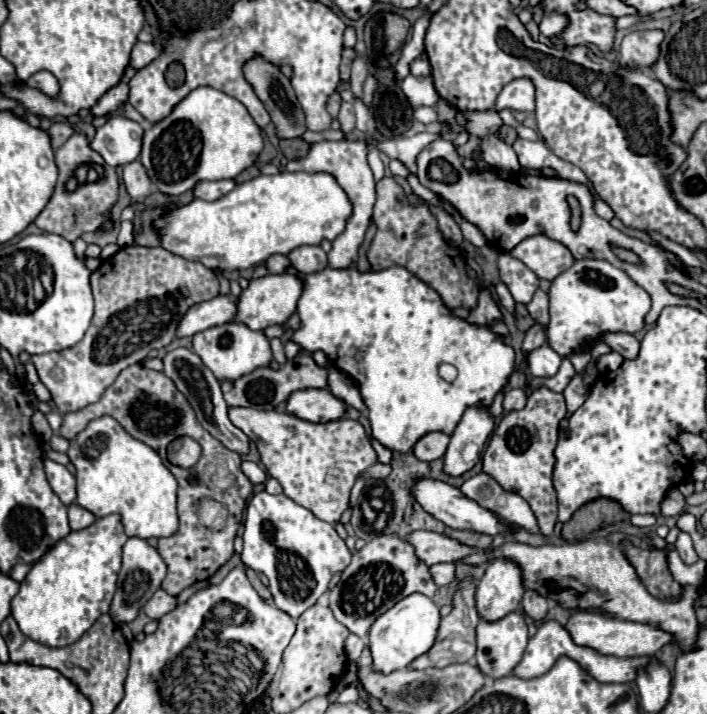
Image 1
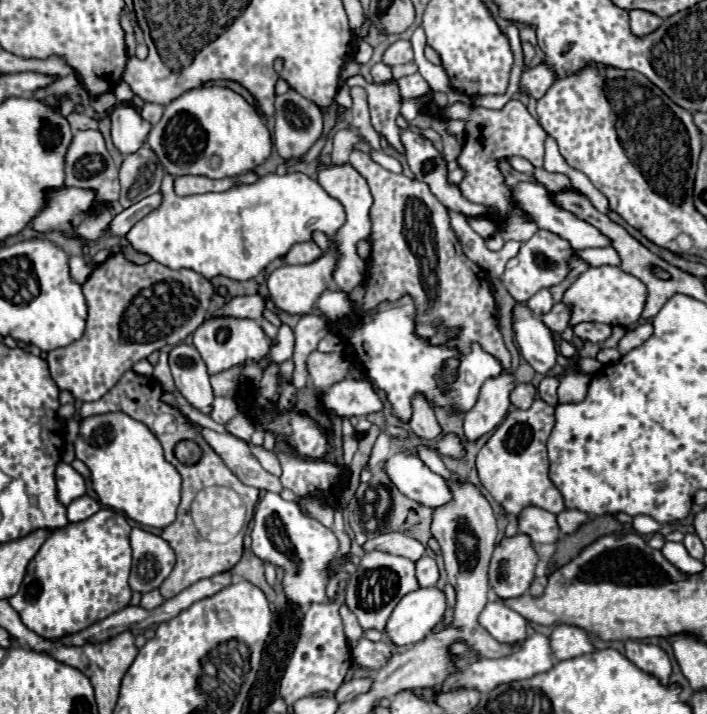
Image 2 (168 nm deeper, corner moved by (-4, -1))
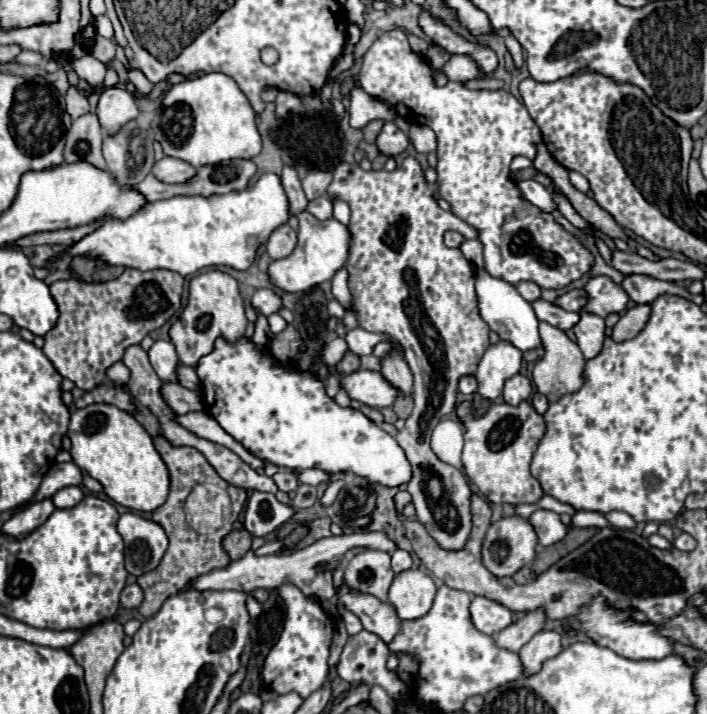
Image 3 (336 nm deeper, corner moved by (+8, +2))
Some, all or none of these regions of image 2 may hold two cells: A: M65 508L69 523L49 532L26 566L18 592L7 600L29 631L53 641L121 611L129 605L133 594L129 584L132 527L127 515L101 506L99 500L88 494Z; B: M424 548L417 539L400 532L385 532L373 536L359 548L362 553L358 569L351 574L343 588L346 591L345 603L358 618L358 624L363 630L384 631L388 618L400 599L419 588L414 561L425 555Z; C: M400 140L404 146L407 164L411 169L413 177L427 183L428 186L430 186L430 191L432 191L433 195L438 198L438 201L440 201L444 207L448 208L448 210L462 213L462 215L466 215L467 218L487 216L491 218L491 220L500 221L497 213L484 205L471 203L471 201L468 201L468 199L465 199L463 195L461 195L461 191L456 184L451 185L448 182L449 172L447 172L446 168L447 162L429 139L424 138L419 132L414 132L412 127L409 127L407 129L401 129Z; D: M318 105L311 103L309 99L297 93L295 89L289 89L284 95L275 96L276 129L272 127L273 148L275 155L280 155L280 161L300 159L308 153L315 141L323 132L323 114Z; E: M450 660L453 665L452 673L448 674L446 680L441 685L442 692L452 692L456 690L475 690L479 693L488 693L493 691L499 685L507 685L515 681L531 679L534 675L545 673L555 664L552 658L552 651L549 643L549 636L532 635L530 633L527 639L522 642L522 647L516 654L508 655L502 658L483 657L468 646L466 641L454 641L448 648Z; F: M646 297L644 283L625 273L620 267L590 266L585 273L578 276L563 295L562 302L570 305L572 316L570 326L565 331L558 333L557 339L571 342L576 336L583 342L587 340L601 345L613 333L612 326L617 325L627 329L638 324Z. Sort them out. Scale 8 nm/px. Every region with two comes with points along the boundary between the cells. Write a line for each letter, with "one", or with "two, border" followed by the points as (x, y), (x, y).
A: two, border (101, 507), (82, 520), (69, 522)
B: two, border (362, 552), (381, 550), (390, 554), (405, 556), (413, 562)
C: one
D: one
E: one
F: two, border (611, 326), (604, 322), (583, 320), (571, 329), (575, 335)

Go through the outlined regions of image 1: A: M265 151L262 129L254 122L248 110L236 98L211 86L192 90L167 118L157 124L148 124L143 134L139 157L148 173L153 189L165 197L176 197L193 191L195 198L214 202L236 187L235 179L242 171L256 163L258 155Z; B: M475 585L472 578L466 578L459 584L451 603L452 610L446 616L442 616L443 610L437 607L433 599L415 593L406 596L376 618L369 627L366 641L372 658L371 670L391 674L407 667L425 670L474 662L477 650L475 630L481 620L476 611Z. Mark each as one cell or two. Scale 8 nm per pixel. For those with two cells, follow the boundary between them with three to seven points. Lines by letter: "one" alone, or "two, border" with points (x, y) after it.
A: two, border (234, 179), (201, 180), (194, 187), (193, 191)
B: two, border (442, 616), (433, 644), (425, 653), (418, 656), (409, 667)

